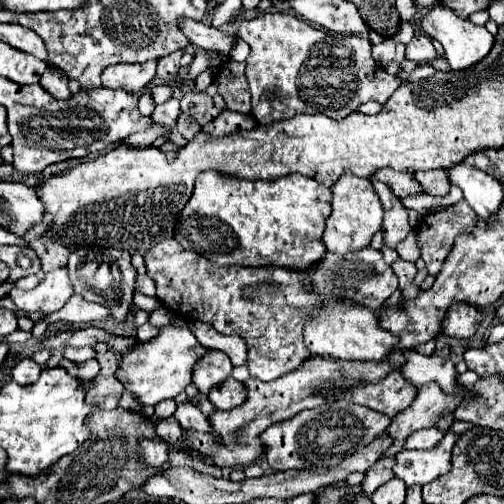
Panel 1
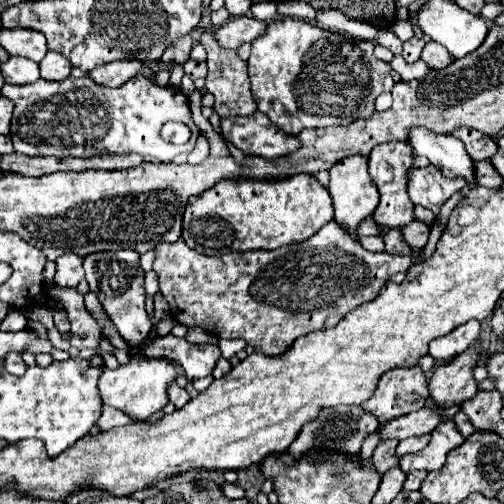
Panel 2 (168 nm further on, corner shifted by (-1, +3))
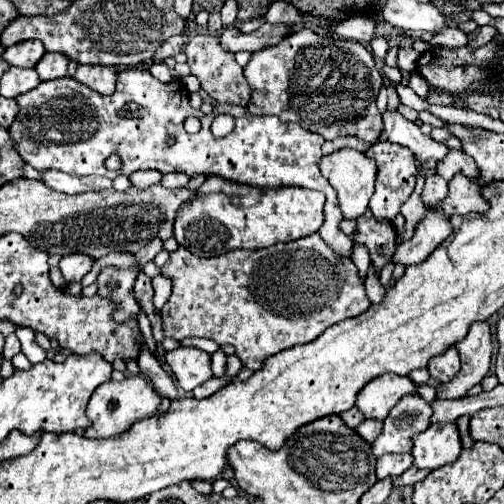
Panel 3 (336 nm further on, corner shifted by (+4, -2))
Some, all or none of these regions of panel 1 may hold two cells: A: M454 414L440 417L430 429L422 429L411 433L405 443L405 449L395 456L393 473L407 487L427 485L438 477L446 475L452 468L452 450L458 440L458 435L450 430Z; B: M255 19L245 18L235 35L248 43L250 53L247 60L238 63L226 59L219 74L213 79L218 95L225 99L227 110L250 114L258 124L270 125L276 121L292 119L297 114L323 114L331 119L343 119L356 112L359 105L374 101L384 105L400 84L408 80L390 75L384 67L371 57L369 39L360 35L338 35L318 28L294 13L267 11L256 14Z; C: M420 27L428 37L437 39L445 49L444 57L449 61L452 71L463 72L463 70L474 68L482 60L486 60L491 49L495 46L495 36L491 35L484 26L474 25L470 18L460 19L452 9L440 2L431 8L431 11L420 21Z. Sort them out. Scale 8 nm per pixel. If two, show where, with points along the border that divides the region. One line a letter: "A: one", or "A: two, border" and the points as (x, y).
A: two, border (449, 429), (430, 448), (405, 449)
B: two, border (244, 62), (244, 75), (249, 89), (250, 113)
C: one

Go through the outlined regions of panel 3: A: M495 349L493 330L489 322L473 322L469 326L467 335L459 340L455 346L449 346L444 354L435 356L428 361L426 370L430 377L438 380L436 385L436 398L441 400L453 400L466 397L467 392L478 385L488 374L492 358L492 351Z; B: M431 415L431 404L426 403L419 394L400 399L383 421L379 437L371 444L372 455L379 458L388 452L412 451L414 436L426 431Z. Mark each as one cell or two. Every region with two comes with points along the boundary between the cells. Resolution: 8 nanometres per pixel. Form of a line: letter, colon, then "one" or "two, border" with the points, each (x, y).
A: two, border (455, 346), (459, 355), (459, 369), (452, 378), (438, 382)
B: one

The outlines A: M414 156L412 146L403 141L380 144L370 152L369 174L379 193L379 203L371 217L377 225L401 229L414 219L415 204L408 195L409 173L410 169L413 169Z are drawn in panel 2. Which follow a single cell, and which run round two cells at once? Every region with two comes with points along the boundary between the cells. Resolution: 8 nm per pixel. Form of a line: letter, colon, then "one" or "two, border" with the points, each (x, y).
A: one

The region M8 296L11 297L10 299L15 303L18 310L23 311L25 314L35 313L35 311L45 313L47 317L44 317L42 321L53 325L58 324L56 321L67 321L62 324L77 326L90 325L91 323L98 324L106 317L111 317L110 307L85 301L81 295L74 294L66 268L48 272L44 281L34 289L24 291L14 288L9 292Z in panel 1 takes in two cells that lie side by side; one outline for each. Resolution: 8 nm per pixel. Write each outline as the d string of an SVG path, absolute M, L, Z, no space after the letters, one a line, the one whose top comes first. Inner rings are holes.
M66 268L48 272L44 281L34 289L24 291L14 288L8 294L17 309L25 314L40 311L47 316L64 309L72 295L74 290Z
M74 294L64 305L64 309L44 317L43 322L57 325L56 321L67 321L65 325L74 324L77 326L98 324L105 318L111 317L110 307L85 301L81 295Z

